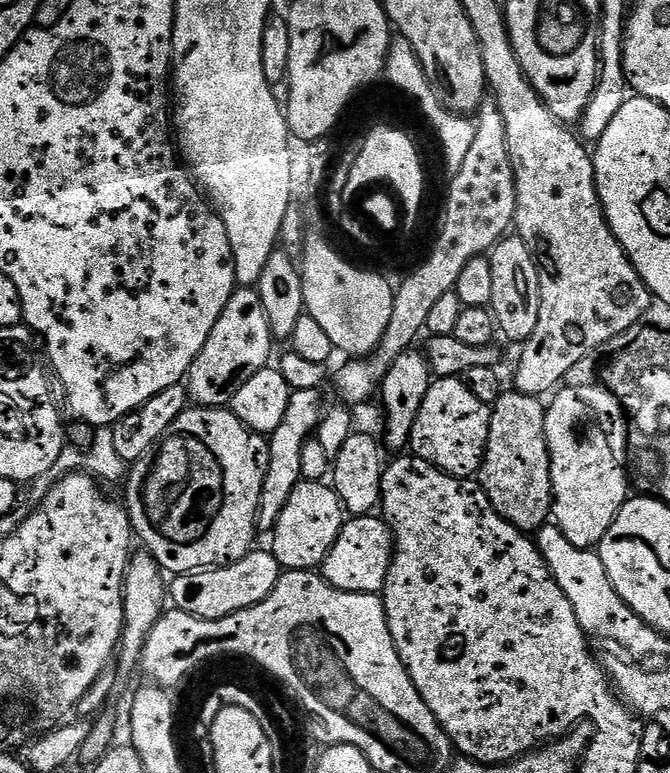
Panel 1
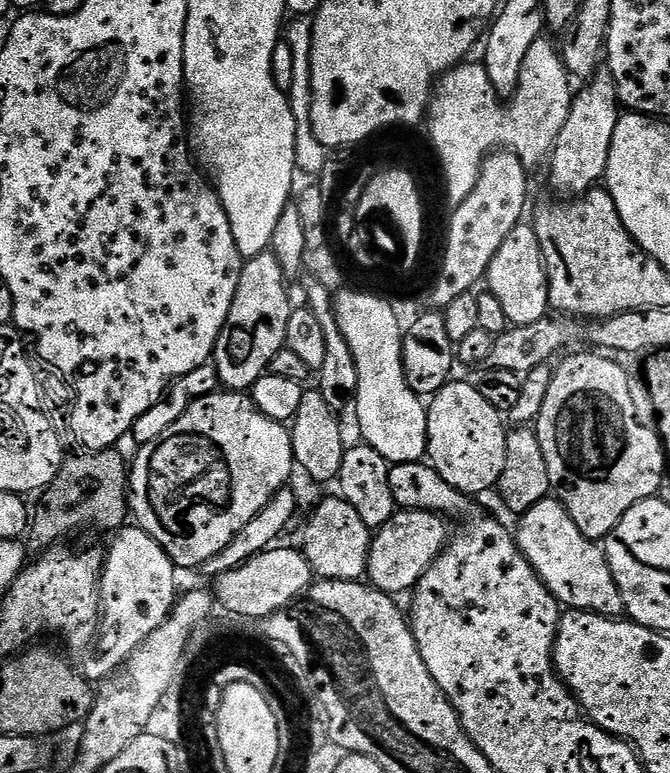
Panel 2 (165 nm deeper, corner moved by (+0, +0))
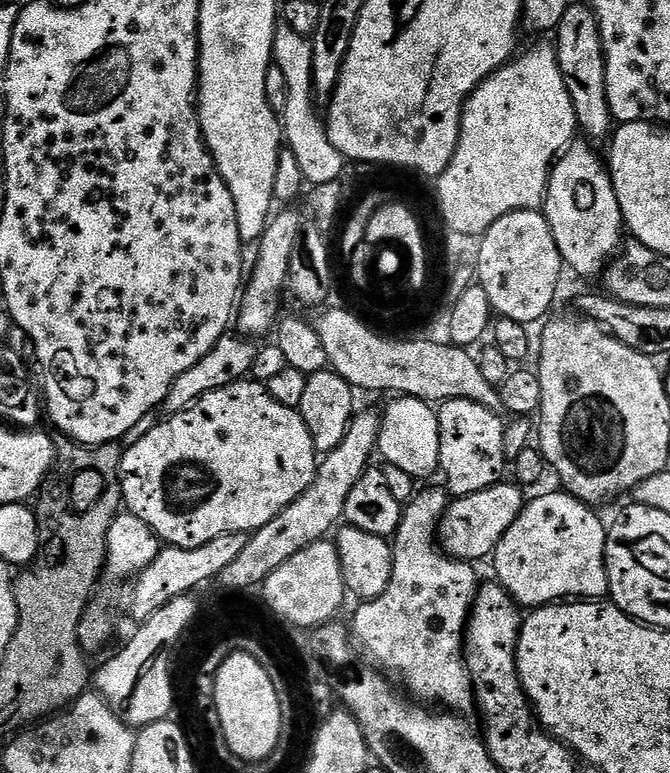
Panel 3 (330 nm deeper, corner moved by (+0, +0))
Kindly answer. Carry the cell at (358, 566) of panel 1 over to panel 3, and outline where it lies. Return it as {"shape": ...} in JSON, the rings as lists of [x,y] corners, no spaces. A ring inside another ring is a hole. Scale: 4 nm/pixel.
{"shape":[[[501,482],[490,486],[486,490],[482,490],[478,494],[455,497],[449,503],[448,509],[444,511],[444,517],[438,522],[439,547],[456,560],[477,562],[476,560],[484,560],[487,556],[489,559],[495,553],[502,534],[506,534],[506,530],[510,530],[510,526],[514,526],[518,514],[524,508],[526,503],[524,492],[525,489],[515,482],[509,482],[509,484],[507,482]]]}

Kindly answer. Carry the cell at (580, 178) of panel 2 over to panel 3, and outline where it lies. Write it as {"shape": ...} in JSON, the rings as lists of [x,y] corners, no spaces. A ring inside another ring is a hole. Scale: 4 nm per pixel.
{"shape":[[[573,142],[564,149],[548,174],[548,189],[544,195],[542,211],[548,219],[550,234],[554,234],[561,261],[567,267],[569,264],[580,276],[599,277],[619,253],[626,236],[626,225],[622,210],[618,206],[618,194],[614,194],[611,171],[606,167],[601,153],[599,156],[595,151],[599,152],[588,142]]]}

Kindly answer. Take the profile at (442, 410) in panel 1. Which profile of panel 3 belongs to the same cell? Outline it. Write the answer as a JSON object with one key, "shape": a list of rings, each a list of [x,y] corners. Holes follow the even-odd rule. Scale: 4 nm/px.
{"shape":[[[445,400],[439,405],[440,417],[440,472],[444,476],[443,483],[453,497],[478,494],[490,486],[501,483],[503,472],[506,472],[506,461],[502,450],[505,421],[496,417],[491,408],[482,406],[473,400]]]}

